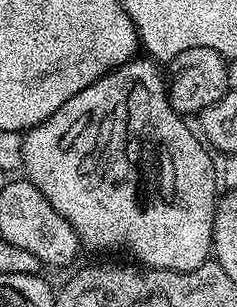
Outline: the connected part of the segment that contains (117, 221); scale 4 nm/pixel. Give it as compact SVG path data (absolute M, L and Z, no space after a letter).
M137 58L123 63L112 71L106 72L100 79L94 80L82 93L70 97L66 105L58 113L46 117L39 127L31 127L26 133L28 144L20 147L22 158L28 158L23 174L40 190L42 197L70 221L70 225L80 234L83 246L92 251L129 251L145 268L158 271L193 271L209 262L212 250L212 217L214 214L214 195L212 199L212 163L204 159L206 147L203 142L196 143L198 135L195 130L187 127L185 120L172 108L166 94L166 79L156 72L157 64L152 61L140 63Z

